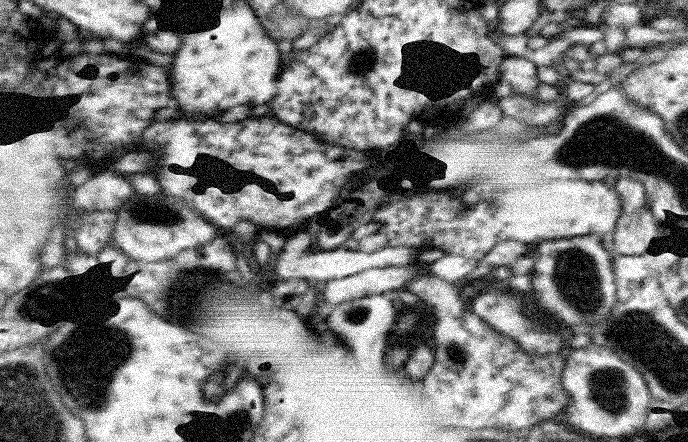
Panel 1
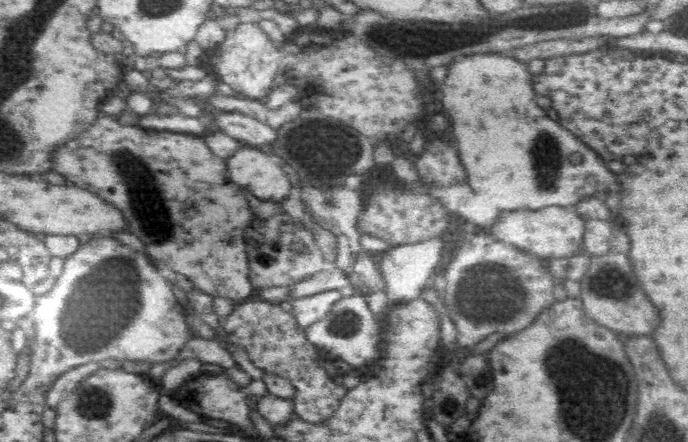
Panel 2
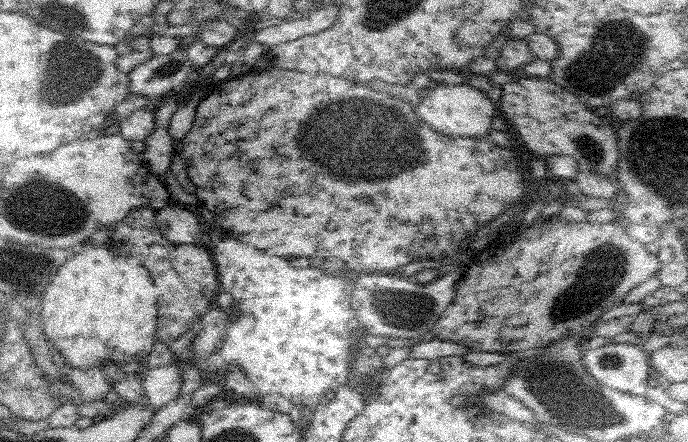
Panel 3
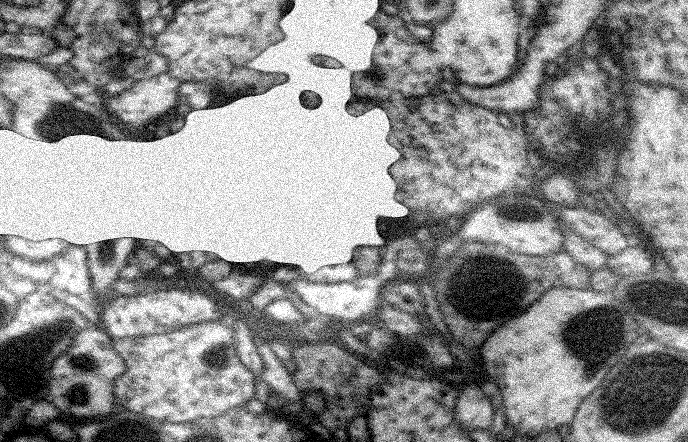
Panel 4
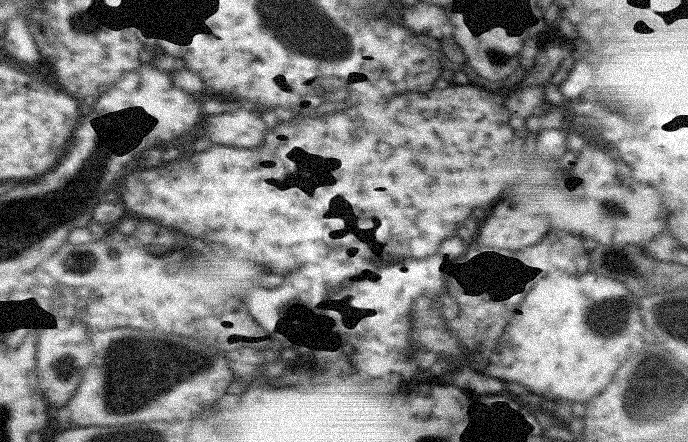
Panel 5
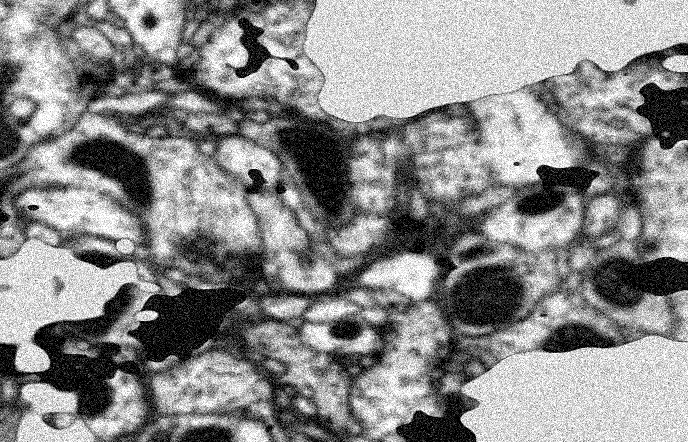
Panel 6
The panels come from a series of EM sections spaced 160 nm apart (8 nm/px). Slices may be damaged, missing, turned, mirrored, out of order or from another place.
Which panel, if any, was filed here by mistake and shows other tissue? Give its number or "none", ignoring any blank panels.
none

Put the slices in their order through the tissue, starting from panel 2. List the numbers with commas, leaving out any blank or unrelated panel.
2, 6, 1, 4, 5, 3

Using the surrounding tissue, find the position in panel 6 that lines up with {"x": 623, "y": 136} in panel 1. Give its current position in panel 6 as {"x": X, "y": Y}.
{"x": 55, "y": 149}

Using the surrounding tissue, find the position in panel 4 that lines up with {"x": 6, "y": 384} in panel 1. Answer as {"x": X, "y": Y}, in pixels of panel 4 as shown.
{"x": 659, "y": 374}

